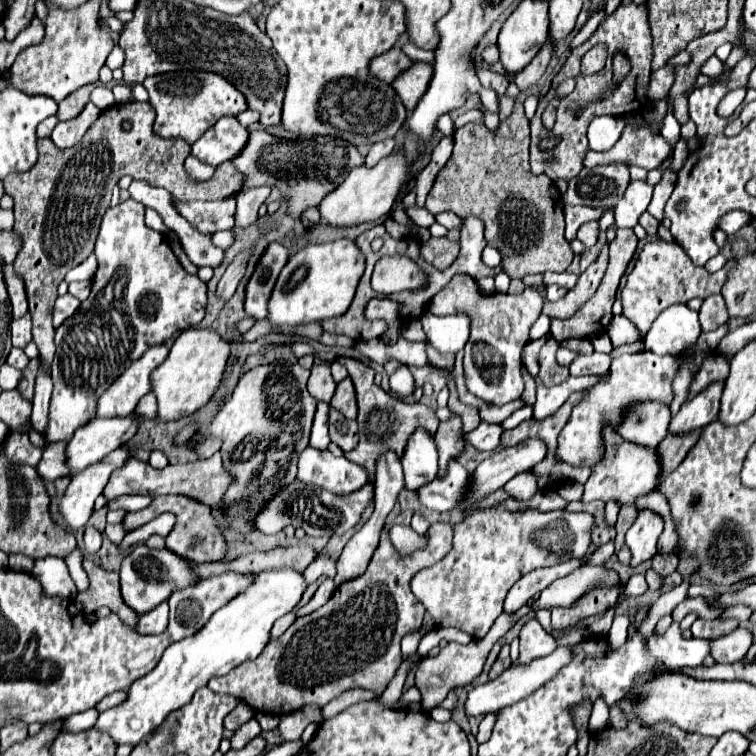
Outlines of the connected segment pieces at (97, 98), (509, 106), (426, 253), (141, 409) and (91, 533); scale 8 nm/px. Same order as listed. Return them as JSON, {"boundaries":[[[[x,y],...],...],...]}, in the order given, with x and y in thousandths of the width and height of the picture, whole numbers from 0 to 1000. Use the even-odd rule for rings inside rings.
{"boundaries":[[[[130,112],[130,115],[122,120],[119,134],[122,134],[132,147],[138,147],[140,142],[148,142],[148,139],[151,139],[151,126],[148,126],[148,120],[146,120],[140,112]]],[[[668,126],[660,127],[660,157],[667,160],[677,149],[681,132]]],[[[571,313],[557,323],[556,337],[577,356],[590,356],[593,351],[598,351],[606,332],[608,332],[607,319],[598,320],[591,313]]],[[[201,520],[190,522],[185,528],[185,533],[180,536],[180,544],[185,546],[188,554],[204,554],[204,549],[206,549],[206,525]]],[[[114,697],[114,702],[111,702],[111,721],[114,721],[114,729],[116,729],[119,734],[130,731],[132,718],[135,718],[132,702],[130,702],[130,700],[124,700],[124,697]]]]}

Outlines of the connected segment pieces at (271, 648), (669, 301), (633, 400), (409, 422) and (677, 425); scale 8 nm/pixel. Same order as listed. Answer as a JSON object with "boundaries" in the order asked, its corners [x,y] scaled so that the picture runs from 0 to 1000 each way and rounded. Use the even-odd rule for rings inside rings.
{"boundaries":[[[[593,692],[569,694],[566,708],[569,708],[569,716],[563,726],[550,729],[540,737],[529,737],[524,726],[519,724],[513,708],[508,705],[481,761],[460,771],[452,771],[442,782],[442,787],[434,792],[431,800],[426,800],[410,813],[392,816],[392,821],[378,832],[378,837],[357,848],[354,856],[349,856],[349,861],[333,877],[320,877],[317,882],[312,882],[312,888],[304,888],[302,893],[294,893],[291,898],[280,898],[275,909],[283,917],[310,919],[320,930],[331,933],[336,940],[368,946],[368,948],[381,946],[384,940],[392,940],[402,933],[429,935],[431,930],[444,925],[450,917],[468,909],[479,909],[503,919],[511,911],[511,906],[519,901],[519,896],[524,893],[532,877],[532,866],[529,866],[532,843],[558,829],[561,803],[545,787],[545,779],[542,779],[545,761],[550,761],[561,750],[579,745],[598,726],[598,697]]],[[[876,316],[857,319],[847,332],[844,345],[836,361],[831,364],[828,380],[823,385],[825,417],[839,425],[839,430],[849,438],[849,443],[854,443],[862,425],[881,406],[894,401],[907,402],[915,393],[934,396],[944,388],[952,388],[958,380],[958,369],[963,369],[963,348],[950,361],[937,361],[931,353],[921,353],[897,321],[881,321]]],[[[847,464],[839,470],[820,470],[810,478],[807,485],[807,501],[796,509],[788,509],[780,515],[780,522],[772,528],[772,533],[762,536],[757,541],[757,549],[738,578],[738,602],[749,612],[759,618],[786,618],[799,599],[799,565],[820,565],[820,554],[825,554],[825,544],[831,538],[839,538],[841,533],[852,530],[870,530],[870,533],[889,533],[892,517],[889,507],[894,493],[899,491],[905,480],[905,470],[862,470],[862,464]]],[[[447,472],[444,478],[450,478],[460,488],[460,493],[468,504],[468,512],[471,512],[471,525],[474,525],[474,565],[476,565],[474,573],[476,573],[476,583],[474,583],[471,594],[458,599],[455,604],[474,612],[474,615],[481,615],[487,628],[492,628],[492,636],[495,636],[495,612],[497,612],[500,602],[508,599],[511,594],[521,594],[521,597],[526,597],[526,602],[532,602],[537,581],[542,578],[542,573],[553,562],[561,562],[569,573],[577,573],[579,552],[574,552],[574,544],[569,538],[558,536],[558,533],[534,533],[534,530],[526,530],[524,525],[513,522],[508,515],[503,515],[495,507],[495,488],[481,483],[479,478],[460,475],[460,472]]],[[[942,507],[937,515],[915,525],[910,533],[905,533],[897,544],[897,549],[886,557],[886,573],[905,575],[910,570],[921,570],[934,565],[937,560],[950,554],[952,541],[952,522],[955,522],[958,507]]]]}

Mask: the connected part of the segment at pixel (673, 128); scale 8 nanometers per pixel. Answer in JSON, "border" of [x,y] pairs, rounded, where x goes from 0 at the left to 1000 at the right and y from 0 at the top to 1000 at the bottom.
{"border":[[[882,130],[881,134],[882,134],[884,144],[882,144],[881,155],[878,156],[877,160],[874,177],[888,189],[889,196],[892,197],[894,189],[899,184],[901,165],[892,155],[889,131]]]}

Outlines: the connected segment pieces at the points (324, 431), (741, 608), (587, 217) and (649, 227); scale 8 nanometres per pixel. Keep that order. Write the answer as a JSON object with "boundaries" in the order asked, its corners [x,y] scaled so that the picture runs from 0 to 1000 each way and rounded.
{"boundaries":[[[[421,533],[418,549],[415,549],[415,562],[413,562],[413,575],[410,575],[410,589],[421,594],[434,594],[437,589],[437,575],[434,575],[434,533]]],[[[971,800],[971,803],[963,803],[958,806],[958,811],[952,813],[952,819],[960,819],[960,816],[968,816],[968,819],[976,819],[976,821],[989,821],[995,806],[987,803],[987,800]]],[[[746,272],[746,288],[747,288],[747,313],[751,319],[757,319],[762,313],[762,306],[770,295],[778,295],[778,292],[788,292],[794,290],[799,279],[796,276],[783,276],[783,274],[775,272]]],[[[852,282],[849,287],[847,287],[847,298],[857,306],[857,311],[860,313],[865,313],[865,311],[870,311],[870,300],[873,300],[873,292],[870,290],[865,290],[860,282]]]]}

